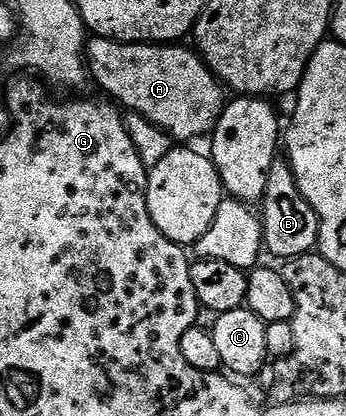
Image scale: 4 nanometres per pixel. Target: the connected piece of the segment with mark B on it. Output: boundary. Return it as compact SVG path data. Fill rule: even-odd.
M276 158L273 169L269 169L269 185L265 185L262 207L263 241L268 256L276 255L279 261L286 261L316 250L319 242L319 218L313 205L305 201L286 158Z

